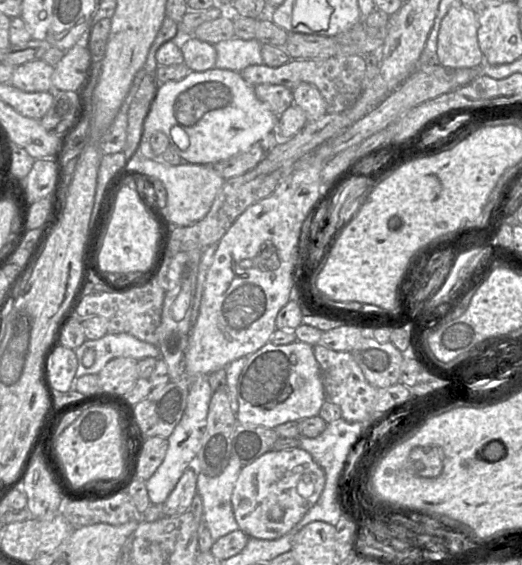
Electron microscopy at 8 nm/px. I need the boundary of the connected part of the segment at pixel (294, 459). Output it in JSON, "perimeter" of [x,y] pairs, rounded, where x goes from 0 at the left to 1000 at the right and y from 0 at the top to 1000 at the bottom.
{"perimeter":[[[575,791],[508,802],[464,828],[444,871],[444,899],[458,936],[492,954],[527,956],[544,949],[603,894],[623,853],[619,830]]]}

